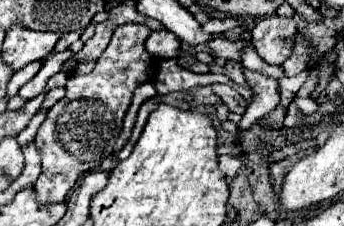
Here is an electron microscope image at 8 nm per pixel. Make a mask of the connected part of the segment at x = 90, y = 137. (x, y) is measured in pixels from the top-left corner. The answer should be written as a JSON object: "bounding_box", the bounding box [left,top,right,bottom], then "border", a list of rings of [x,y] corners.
{"bounding_box":[35,23,157,203],"border":[[[135,23],[117,27],[105,53],[97,59],[95,69],[89,75],[69,77],[65,85],[67,95],[49,109],[47,119],[35,137],[43,167],[39,181],[35,183],[41,203],[65,201],[79,175],[97,169],[101,161],[113,153],[133,91],[137,85],[147,83],[157,75],[157,59],[153,59],[145,49],[149,33],[151,31],[145,25]]]}

